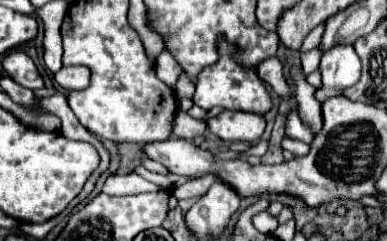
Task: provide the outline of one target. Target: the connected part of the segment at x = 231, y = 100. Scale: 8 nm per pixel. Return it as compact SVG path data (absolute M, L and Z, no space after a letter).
M220 38L220 60L214 66L208 66L198 74L194 104L200 106L202 110L222 106L222 108L228 108L228 110L242 110L242 112L254 112L254 114L268 112L270 106L272 106L272 100L270 100L270 96L264 88L264 82L258 78L256 70L236 66L232 54L234 54L234 46L226 44Z

